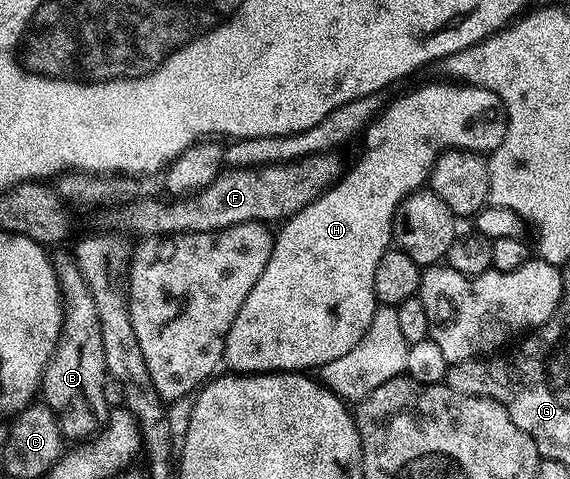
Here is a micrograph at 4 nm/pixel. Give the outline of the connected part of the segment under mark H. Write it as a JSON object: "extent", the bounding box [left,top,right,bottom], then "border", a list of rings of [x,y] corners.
{"extent":[224,82,506,374],"border":[[[448,82],[452,84],[424,84],[397,100],[392,100],[383,105],[382,111],[375,117],[370,130],[363,133],[362,138],[369,144],[369,148],[356,160],[356,165],[348,173],[341,175],[339,179],[328,185],[321,196],[314,202],[310,202],[302,210],[279,225],[280,233],[275,233],[272,242],[272,257],[266,262],[266,270],[262,270],[258,282],[254,282],[254,290],[246,294],[246,302],[242,302],[242,310],[238,310],[238,318],[234,318],[234,326],[230,326],[230,334],[226,334],[226,346],[224,347],[225,365],[229,364],[231,371],[236,374],[255,374],[258,372],[302,372],[319,370],[326,362],[334,362],[334,358],[342,358],[342,354],[354,350],[358,342],[370,330],[370,322],[374,318],[378,301],[374,294],[374,270],[378,270],[378,262],[382,254],[390,251],[392,239],[392,223],[396,208],[410,193],[423,189],[429,183],[430,173],[436,157],[450,148],[461,148],[463,152],[478,152],[481,154],[492,153],[500,143],[504,141],[504,125],[506,113],[504,105],[488,88],[477,88],[467,82]]]}

